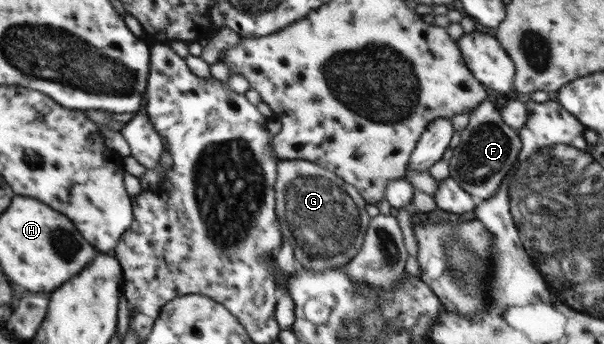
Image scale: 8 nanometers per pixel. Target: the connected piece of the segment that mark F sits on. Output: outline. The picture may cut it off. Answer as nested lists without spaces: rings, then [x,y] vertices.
[[[486,99],[470,114],[469,125],[461,132],[459,145],[448,161],[450,177],[476,201],[492,198],[509,176],[522,147],[519,131],[503,121],[495,100]]]

